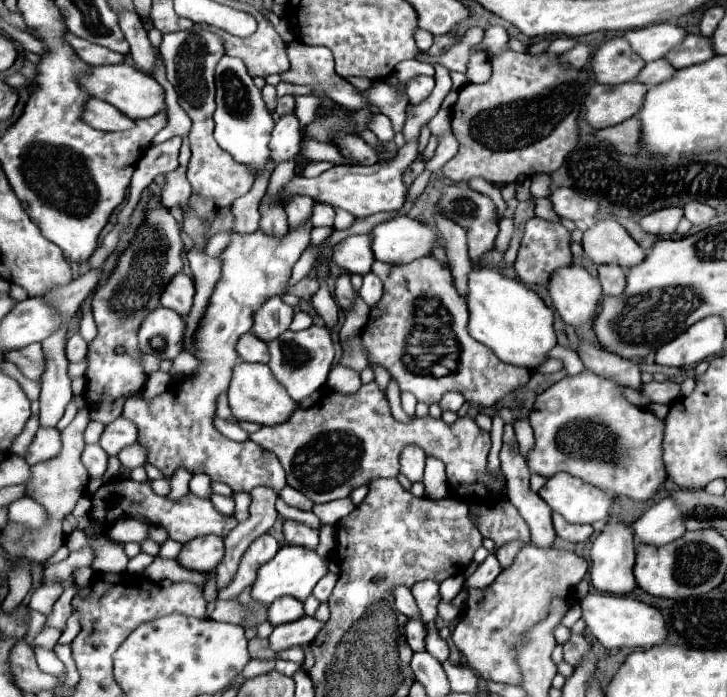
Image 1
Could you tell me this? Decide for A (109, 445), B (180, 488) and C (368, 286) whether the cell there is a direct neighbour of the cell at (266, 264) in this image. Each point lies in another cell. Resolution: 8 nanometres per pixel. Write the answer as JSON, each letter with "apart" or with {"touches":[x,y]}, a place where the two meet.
{"A":{"touches":[134,423]},"B":{"touches":[184,467]},"C":"apart"}

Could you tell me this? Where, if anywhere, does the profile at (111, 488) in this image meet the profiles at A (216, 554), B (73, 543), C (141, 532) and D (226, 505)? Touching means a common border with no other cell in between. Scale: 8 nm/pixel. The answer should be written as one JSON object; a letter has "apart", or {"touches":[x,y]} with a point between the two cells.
{"A":{"touches":[204,535]},"B":{"touches":[86,536]},"C":{"touches":[117,521]},"D":{"touches":[217,509]}}

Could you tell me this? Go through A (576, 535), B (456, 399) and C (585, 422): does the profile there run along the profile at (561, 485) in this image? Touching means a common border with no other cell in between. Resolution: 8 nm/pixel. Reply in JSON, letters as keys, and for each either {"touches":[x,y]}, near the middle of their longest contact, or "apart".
{"A":{"touches":[570,521]},"B":"apart","C":{"touches":[584,481]}}

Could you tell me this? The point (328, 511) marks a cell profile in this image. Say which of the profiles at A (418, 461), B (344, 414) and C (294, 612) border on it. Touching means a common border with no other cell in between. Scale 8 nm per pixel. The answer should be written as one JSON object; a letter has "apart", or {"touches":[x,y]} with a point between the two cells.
{"A":"apart","B":{"touches":[330,500]},"C":"apart"}

